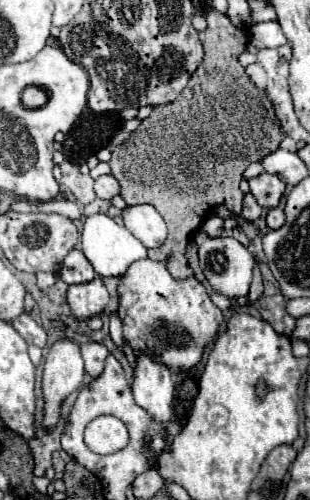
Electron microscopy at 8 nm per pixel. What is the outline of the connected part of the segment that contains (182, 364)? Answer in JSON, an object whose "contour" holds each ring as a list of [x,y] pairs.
{"contour":[[[149,258],[133,262],[127,268],[127,274],[123,274],[117,286],[117,294],[119,294],[117,314],[123,322],[123,336],[127,344],[133,348],[135,356],[145,354],[151,358],[159,358],[159,362],[163,362],[171,372],[187,372],[193,366],[197,366],[203,358],[205,346],[217,336],[217,330],[225,320],[223,312],[211,302],[205,286],[197,278],[173,280],[171,274],[167,272],[165,262],[157,262]]]}

